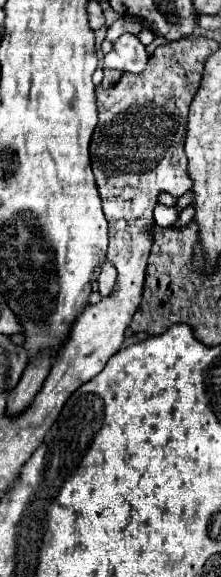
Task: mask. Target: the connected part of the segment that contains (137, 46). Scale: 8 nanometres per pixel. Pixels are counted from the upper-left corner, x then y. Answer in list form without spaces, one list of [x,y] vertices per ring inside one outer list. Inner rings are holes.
[[[123,34],[113,42],[113,50],[103,58],[105,68],[117,68],[121,72],[143,72],[147,64],[145,46],[133,34]]]

